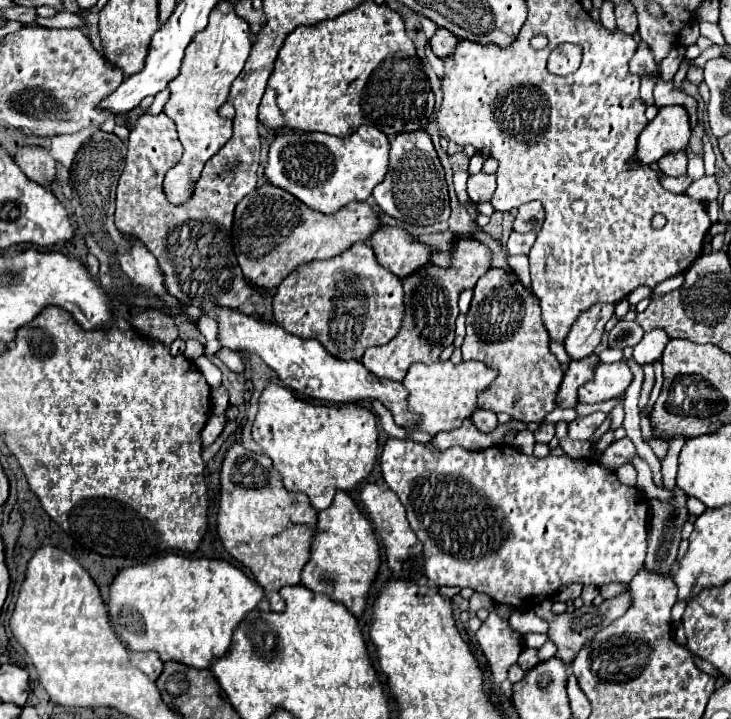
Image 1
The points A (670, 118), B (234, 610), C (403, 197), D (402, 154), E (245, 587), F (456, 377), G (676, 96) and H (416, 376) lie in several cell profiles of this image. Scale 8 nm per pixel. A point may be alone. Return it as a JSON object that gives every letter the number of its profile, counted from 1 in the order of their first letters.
{"A":1,"B":2,"C":3,"D":3,"E":2,"F":4,"G":5,"H":4}

